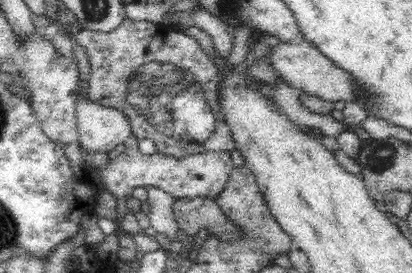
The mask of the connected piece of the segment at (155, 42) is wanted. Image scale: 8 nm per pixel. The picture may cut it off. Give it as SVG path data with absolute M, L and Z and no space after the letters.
M126 17L125 20L113 31L104 33L92 31L89 29L80 29L72 33L73 44L79 45L88 59L88 66L90 69L89 78L87 78L87 94L86 98L94 103L103 105L107 108L115 108L117 111L121 111L131 129L131 134L135 135L137 142L150 138L155 143L157 151L167 156L175 158L183 158L191 155L203 154L206 152L217 151L231 151L235 150L235 143L233 137L231 137L231 131L229 127L225 125L223 117L219 112L219 103L217 103L217 82L219 82L219 73L217 73L217 66L212 60L202 51L200 44L195 39L189 37L181 30L177 30L175 27L163 27L157 23L153 23L146 20L133 21Z

